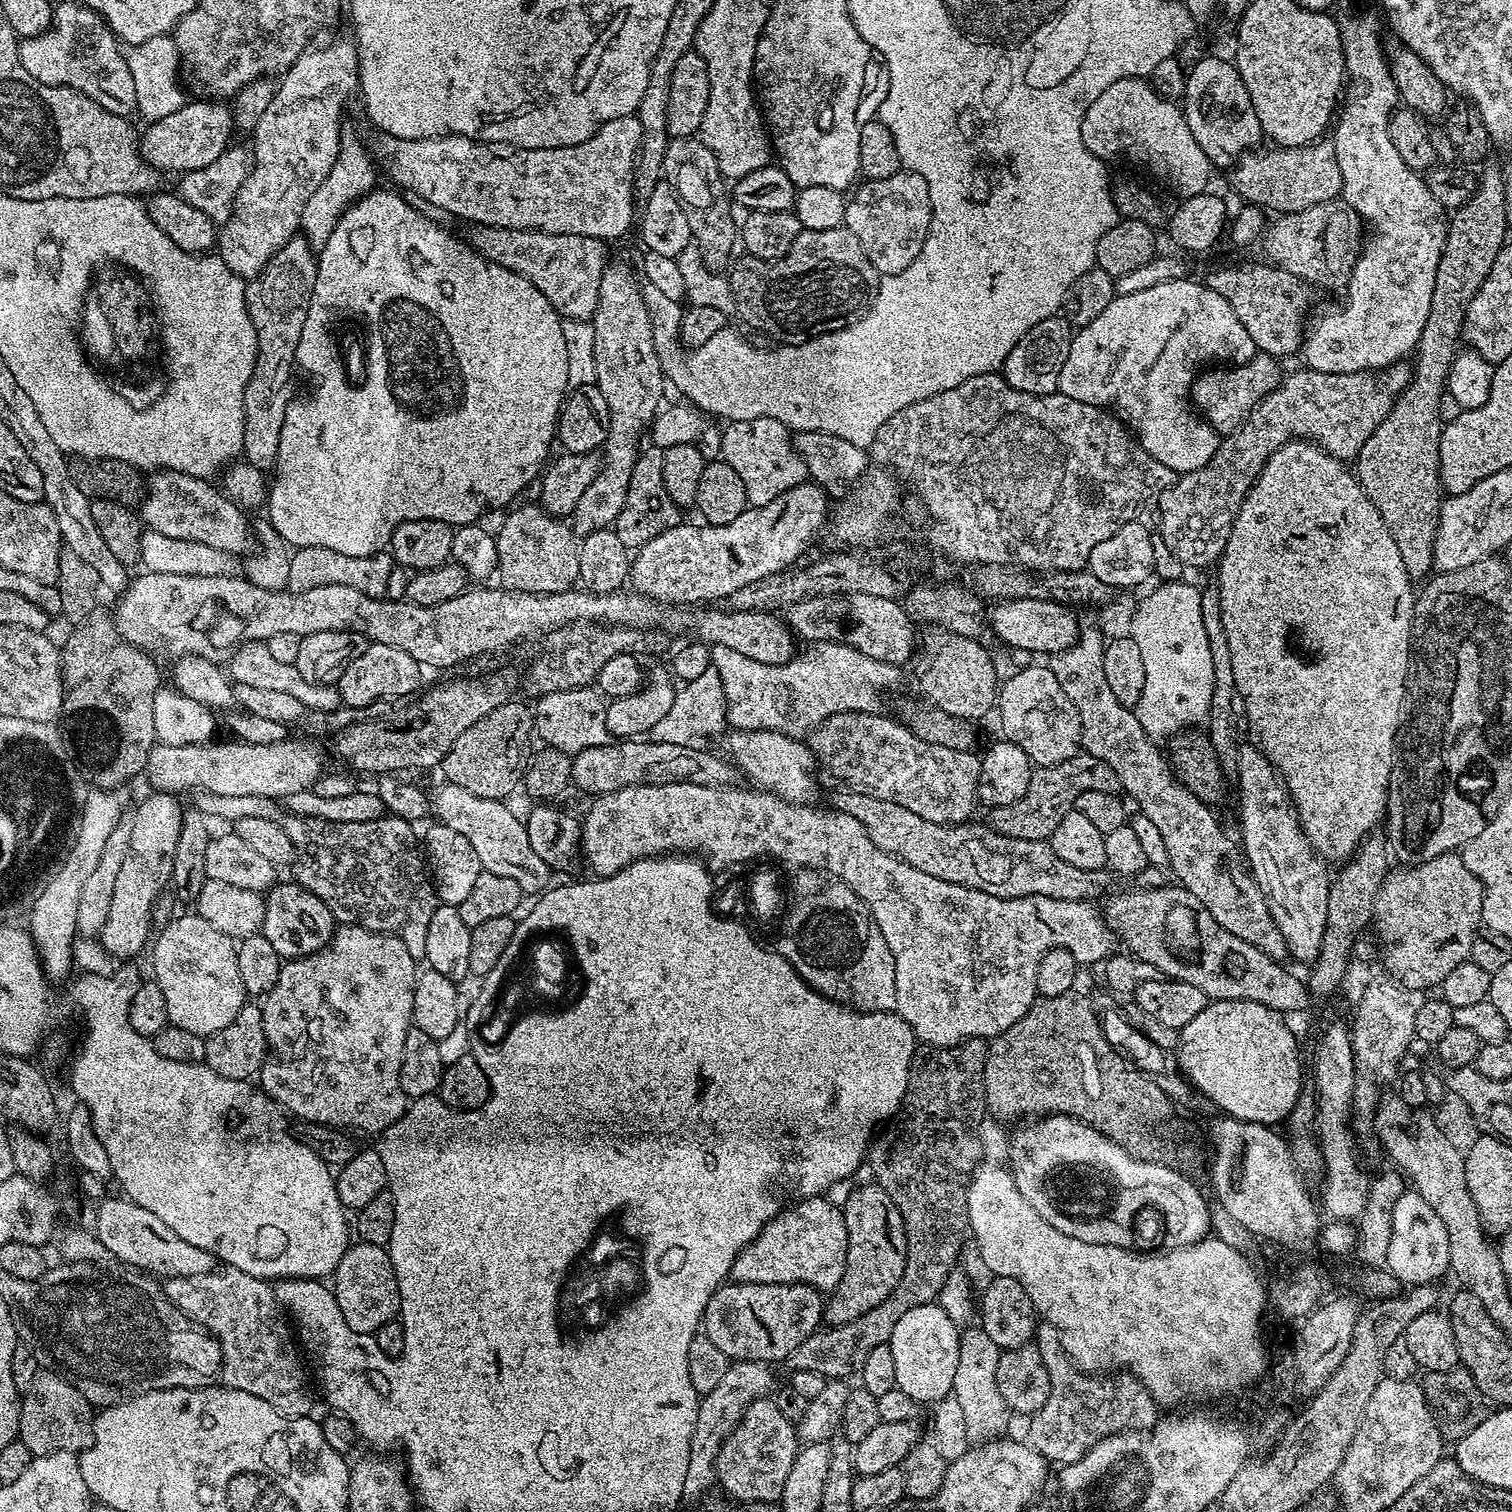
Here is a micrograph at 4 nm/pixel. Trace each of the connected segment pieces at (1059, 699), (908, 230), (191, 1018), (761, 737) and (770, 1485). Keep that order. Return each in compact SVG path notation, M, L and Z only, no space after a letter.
M1021 667L1009 680L1007 677L1001 683L998 693L998 713L1000 712L1000 728L1004 731L1001 732L1003 739L1017 744L1022 750L1026 750L1033 765L1045 768L1081 755L1080 723L1074 702L1070 702L1070 698L1066 698L1066 690L1062 690L1060 676L1057 673L1052 673L1048 668L1036 667Z
M901 170L890 178L864 180L852 194L846 206L843 227L858 238L866 258L870 258L881 277L906 270L906 266L918 258L918 250L922 250L922 242L926 242L932 221L926 178L922 178L922 174Z
M189 914L170 921L154 944L155 940L151 945L151 975L162 990L162 998L166 998L169 1025L205 1038L222 1030L222 1026L230 1026L246 1003L232 937L214 930L202 917Z
M750 729L748 731L732 730L728 733L728 748L732 751L731 759L741 773L746 772L763 791L770 792L785 798L800 798L808 788L808 770L814 766L814 757L807 743L802 744L795 735L785 731L772 731L770 729Z
M759 1398L741 1413L739 1420L720 1443L716 1454L714 1476L720 1479L720 1484L744 1504L750 1502L776 1502L782 1494L782 1486L786 1486L786 1478L790 1474L790 1466L794 1466L794 1458L798 1451L798 1437L795 1423L772 1401L772 1398Z

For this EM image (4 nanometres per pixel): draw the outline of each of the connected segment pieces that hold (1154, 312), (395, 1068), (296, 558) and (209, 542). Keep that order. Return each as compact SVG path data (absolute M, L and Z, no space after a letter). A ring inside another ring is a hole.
M1190 278L1166 281L1137 293L1117 294L1110 306L1094 318L1094 322L1071 337L1058 392L1061 396L1069 396L1111 412L1135 436L1137 444L1146 450L1146 454L1162 462L1162 466L1172 472L1183 474L1206 466L1206 462L1214 458L1216 447L1221 442L1221 437L1207 419L1183 416L1190 405L1192 381L1201 369L1213 362L1245 364L1257 355L1253 339L1226 298L1208 288L1204 282L1195 284Z
M345 924L343 926L337 927L333 931L331 940L328 941L328 945L325 948L320 948L314 954L309 956L297 956L295 958L289 959L287 962L281 963L280 973L278 974L278 982L274 982L274 986L268 991L268 995L263 997L262 1007L260 1013L262 1014L262 1022L264 1023L264 1038L267 1047L276 1055L276 1060L280 1064L268 1064L265 1063L261 1067L258 1073L258 1084L261 1089L277 1105L285 1104L290 1111L296 1115L295 1119L300 1122L307 1122L309 1124L329 1124L331 1128L339 1128L341 1130L353 1130L352 1128L357 1128L360 1132L376 1132L375 1134L383 1133L385 1128L389 1128L391 1124L395 1124L405 1112L408 1111L410 1107L410 1097L404 1093L402 1086L400 1085L400 1067L402 1066L402 1046L406 1042L406 1034L408 1033L409 1027L412 1024L412 1007L414 1006L414 986L416 985L416 977L418 975L418 962L414 958L410 958L410 950L406 950L406 946L402 946L402 942L396 936L389 936L387 932L371 932L366 930L362 926L357 924Z
M306 546L295 549L290 555L290 582L287 591L305 592L318 586L351 586L362 590L370 598L389 595L388 583L392 580L394 561L391 551L376 552L373 556L338 554L338 550L326 550L326 546Z
M156 470L151 473L152 481L147 481L146 491L142 496L142 519L151 531L158 534L166 534L166 538L182 538L190 542L202 542L206 546L214 546L214 550L222 550L229 554L236 552L247 553L248 536L250 540L250 524L237 501L229 498L223 491L215 488L215 483L207 479L191 476L185 472L174 472L171 470Z

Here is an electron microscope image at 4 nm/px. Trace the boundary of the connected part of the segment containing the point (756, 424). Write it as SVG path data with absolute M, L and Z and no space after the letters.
M774 418L725 423L720 433L720 456L725 464L731 466L734 474L742 478L742 486L746 486L746 498L752 506L774 502L778 494L809 479L806 466L795 452L789 428Z

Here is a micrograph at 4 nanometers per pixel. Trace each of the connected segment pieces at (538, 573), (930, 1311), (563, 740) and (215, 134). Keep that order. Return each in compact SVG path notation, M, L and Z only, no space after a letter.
M539 506L515 508L505 518L500 532L495 533L499 583L510 591L524 591L538 596L558 595L571 589L580 578L580 549L573 529L557 517L549 516Z
M936 1302L914 1307L909 1313L902 1314L897 1325L894 1326L889 1344L894 1359L896 1387L914 1398L918 1404L924 1404L924 1402L937 1404L952 1392L962 1350L962 1332L959 1332L958 1328L957 1321Z
M595 687L551 692L539 697L534 704L534 732L550 748L569 754L609 743L606 726L606 700Z
M196 98L193 101L193 104L192 101L185 102L167 118L153 120L147 125L148 129L139 137L140 156L145 164L161 173L183 174L202 170L202 166L210 166L214 158L228 151L228 138L234 134L231 107L227 103L213 102L208 98Z

